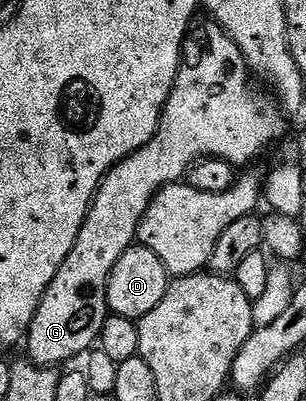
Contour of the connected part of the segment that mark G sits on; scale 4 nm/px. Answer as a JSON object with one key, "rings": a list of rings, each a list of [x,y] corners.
{"rings":[[[195,23],[186,33],[186,40],[182,43],[182,65],[178,68],[176,82],[162,111],[156,134],[143,148],[124,158],[103,178],[84,218],[84,226],[76,238],[76,246],[72,246],[68,258],[64,258],[64,266],[56,270],[56,278],[52,278],[32,318],[30,331],[24,337],[24,348],[30,351],[27,352],[29,359],[39,366],[62,366],[65,360],[78,355],[81,357],[98,344],[98,335],[108,315],[108,278],[116,262],[120,262],[120,258],[137,241],[140,222],[160,189],[167,184],[179,183],[193,164],[207,158],[226,160],[235,166],[250,164],[286,132],[287,113],[265,87],[252,79],[252,73],[246,67],[246,60],[236,42],[232,42],[232,38],[218,24],[205,23]]]}

